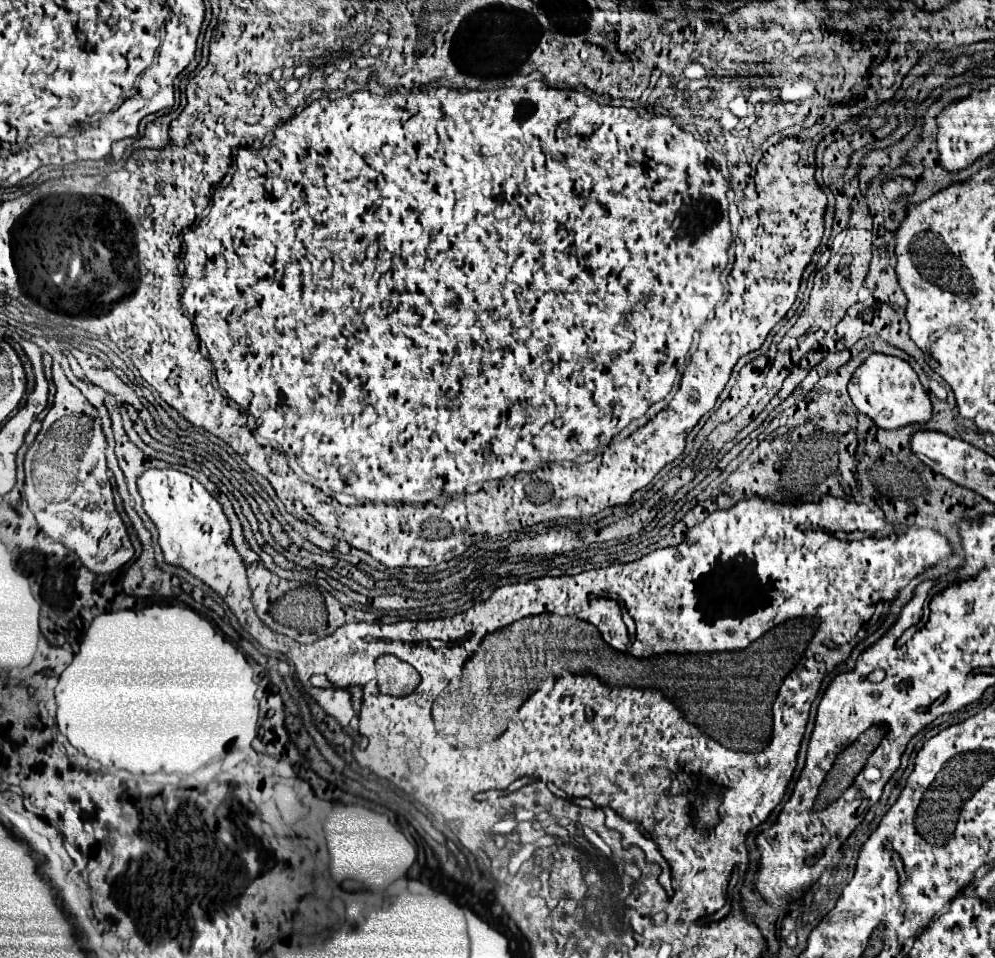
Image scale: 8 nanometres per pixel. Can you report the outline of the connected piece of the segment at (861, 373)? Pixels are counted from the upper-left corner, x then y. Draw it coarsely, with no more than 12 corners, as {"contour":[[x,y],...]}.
{"contour":[[873,352],[851,376],[855,408],[879,428],[931,418],[913,368]]}

